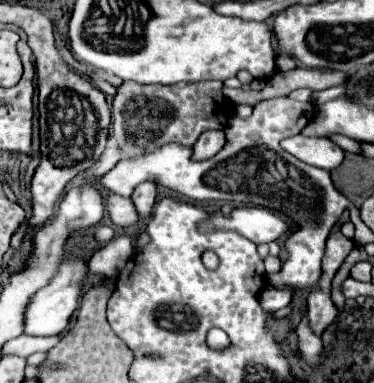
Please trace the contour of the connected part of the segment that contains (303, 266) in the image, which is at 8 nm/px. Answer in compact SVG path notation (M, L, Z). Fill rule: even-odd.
M291 98L261 100L253 106L251 118L229 120L227 144L213 158L193 162L189 156L191 148L169 144L161 148L161 152L143 154L133 160L119 160L117 166L101 178L101 184L119 196L131 196L139 184L153 182L191 200L249 202L279 210L295 224L297 232L293 232L285 242L289 256L283 268L269 276L269 282L277 288L313 290L321 278L321 254L325 252L325 240L341 212L351 206L351 202L335 190L327 170L303 164L279 146L279 140L297 134L309 122L307 116L313 116L311 102L297 102Z

